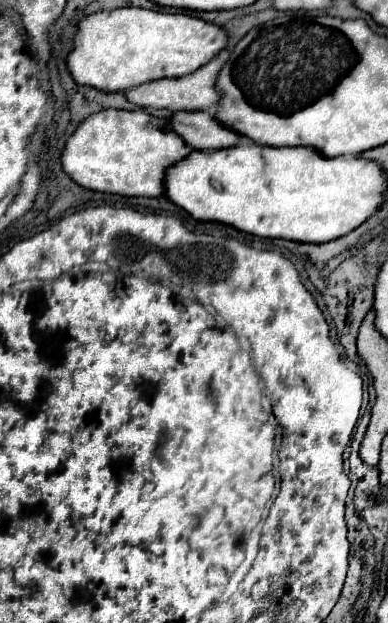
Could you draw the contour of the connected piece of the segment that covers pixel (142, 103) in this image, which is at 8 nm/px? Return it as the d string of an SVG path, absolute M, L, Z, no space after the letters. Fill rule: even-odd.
M223 49L209 63L205 63L203 67L193 71L191 75L185 75L179 79L157 79L153 83L143 83L139 87L131 87L131 89L123 91L123 95L127 95L127 101L131 101L133 105L139 105L139 107L153 107L153 109L165 107L169 111L209 109L219 101L219 93L215 91L215 77L227 59L229 59L229 51Z

